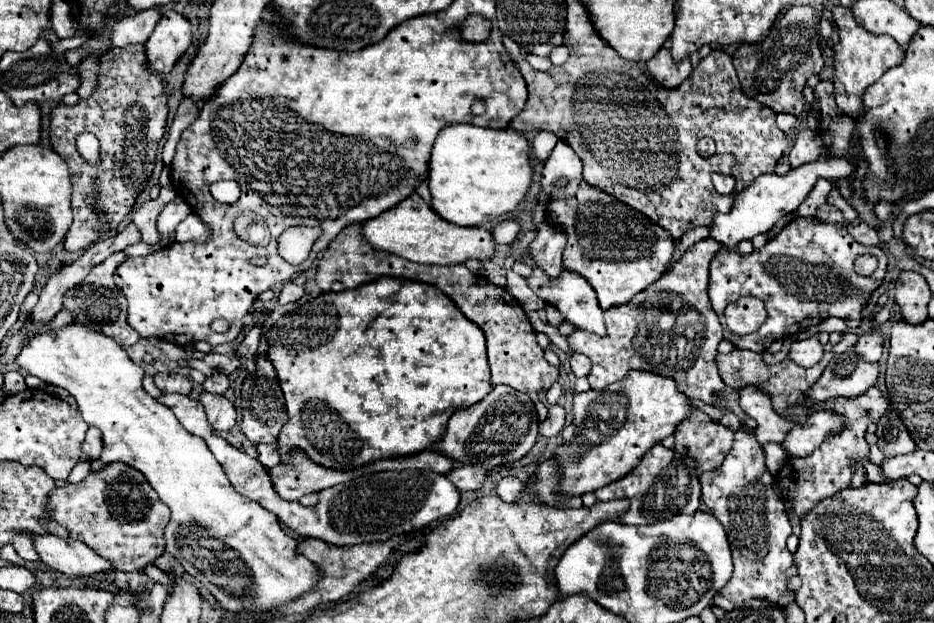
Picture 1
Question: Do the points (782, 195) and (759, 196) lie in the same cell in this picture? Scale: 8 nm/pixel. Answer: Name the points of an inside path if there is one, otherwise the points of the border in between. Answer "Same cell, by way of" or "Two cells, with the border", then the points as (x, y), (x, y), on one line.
Same cell, by way of (771, 200)

